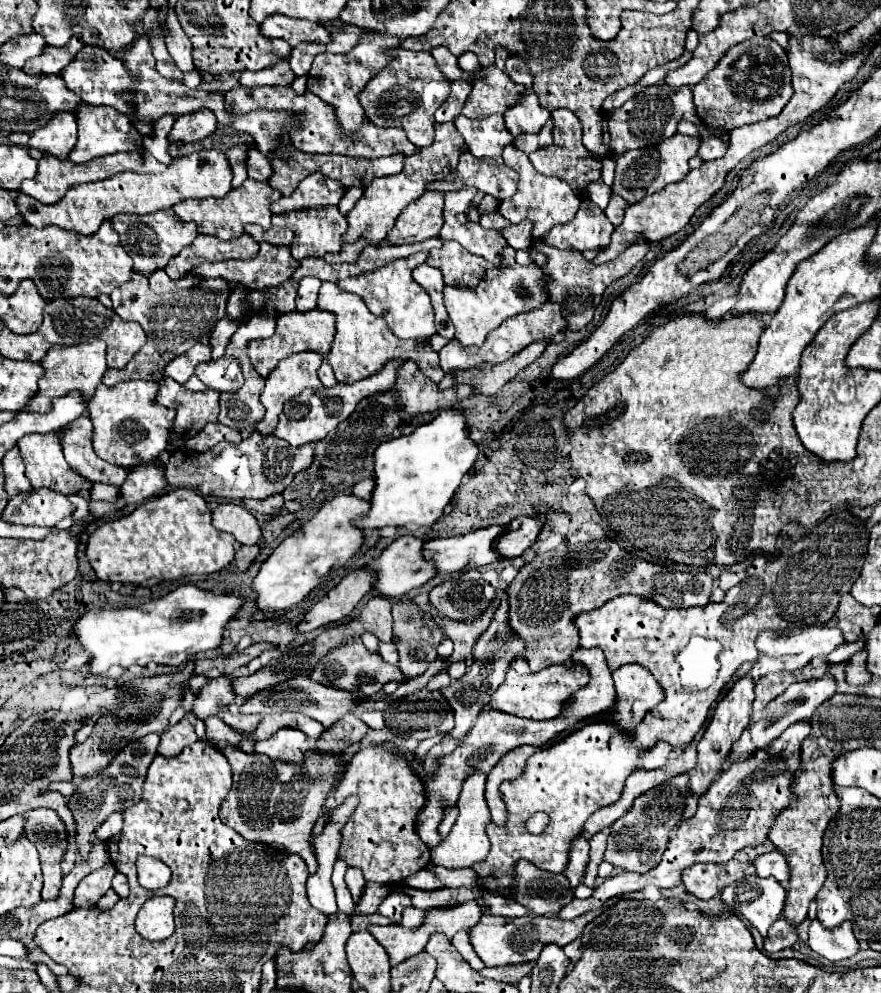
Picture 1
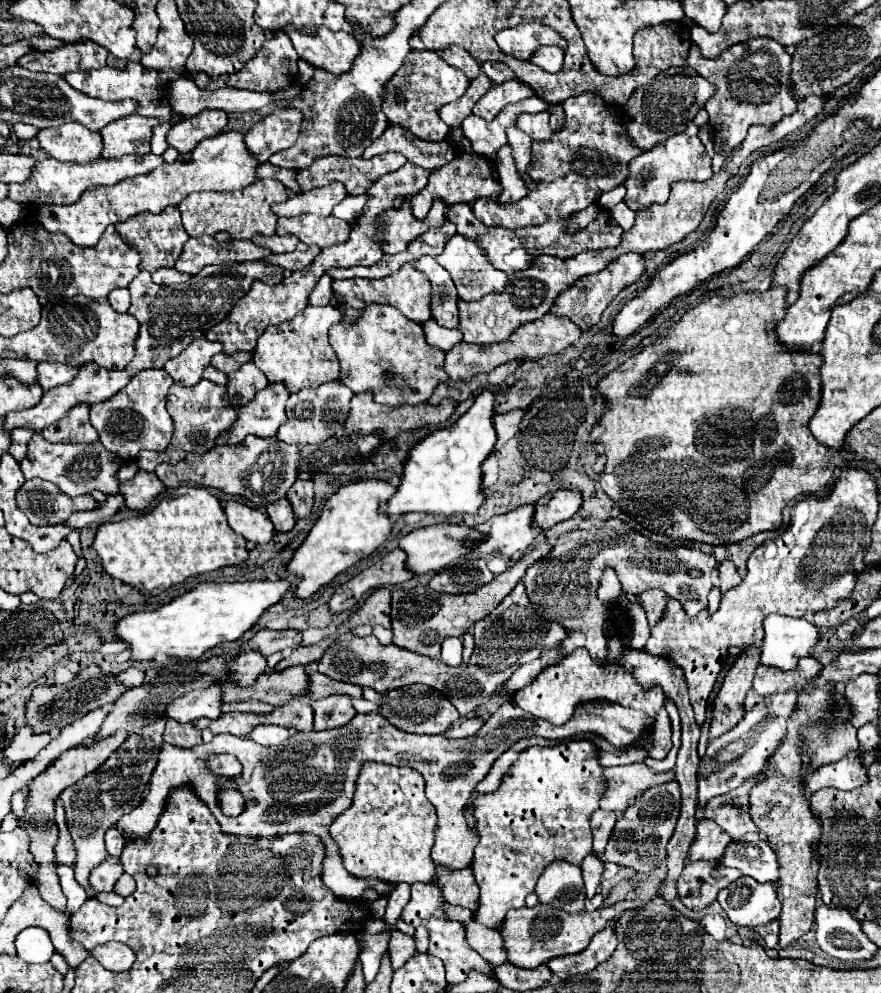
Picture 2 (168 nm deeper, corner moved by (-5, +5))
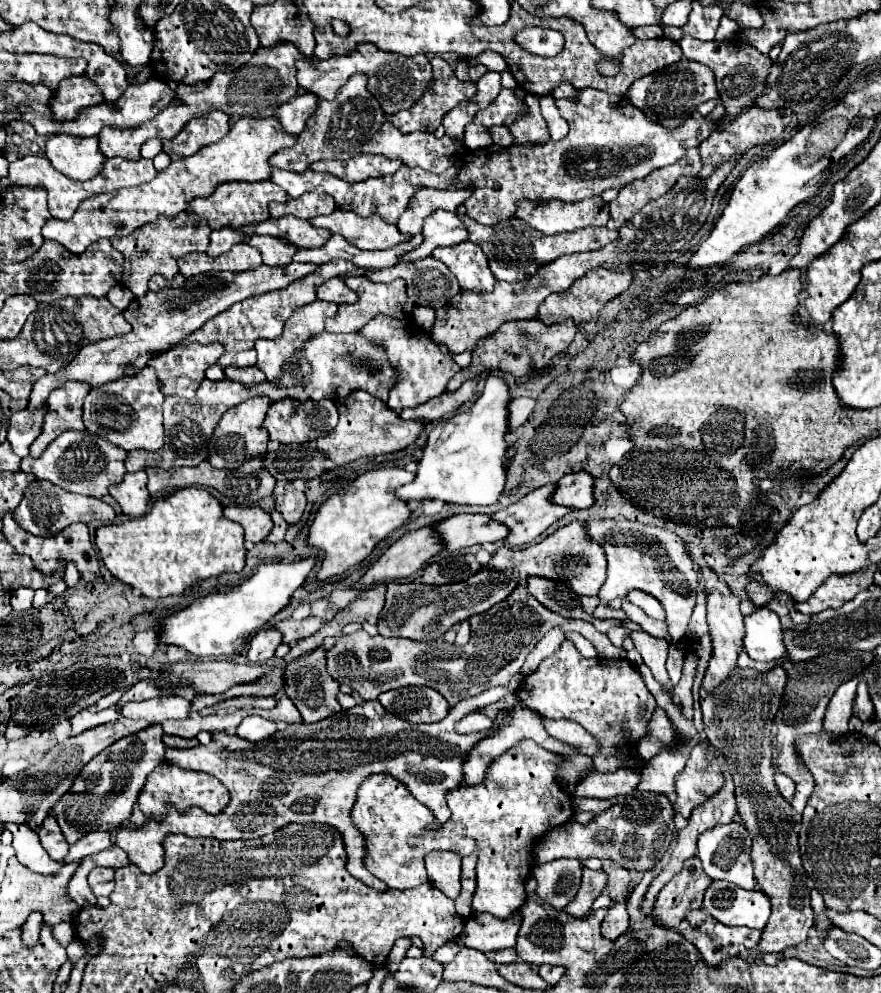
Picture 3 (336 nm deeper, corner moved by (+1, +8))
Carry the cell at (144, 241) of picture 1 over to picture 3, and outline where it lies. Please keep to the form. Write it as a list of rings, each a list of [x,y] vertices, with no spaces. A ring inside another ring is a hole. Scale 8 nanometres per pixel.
[[[180,214],[174,220],[164,220],[164,216],[160,216],[158,222],[146,224],[144,228],[138,228],[136,232],[132,232],[132,236],[124,236],[120,240],[112,240],[112,246],[124,256],[124,276],[122,276],[122,284],[134,294],[134,298],[144,296],[146,290],[146,282],[150,280],[150,276],[154,274],[162,274],[164,278],[168,278],[168,272],[174,270],[174,262],[176,262],[176,274],[178,274],[178,258],[190,254],[190,252],[206,252],[208,248],[208,238],[212,228],[208,226],[208,222],[196,214]]]

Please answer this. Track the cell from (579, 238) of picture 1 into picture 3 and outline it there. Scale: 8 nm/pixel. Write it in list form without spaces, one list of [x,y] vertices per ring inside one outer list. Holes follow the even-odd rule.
[[[458,214],[458,216],[464,220],[464,224],[470,232],[470,242],[484,250],[494,278],[506,280],[506,282],[526,280],[526,278],[534,276],[540,266],[550,264],[558,256],[598,250],[598,248],[606,246],[608,242],[616,240],[616,236],[618,236],[618,230],[610,230],[606,226],[582,228],[582,230],[568,232],[564,236],[546,236],[542,232],[536,232],[532,226],[528,226],[524,220],[518,220],[518,218],[510,218],[510,220],[504,220],[504,222],[494,224],[494,226],[482,226],[482,224],[476,224],[474,220],[468,220],[468,216],[464,216],[464,214]]]

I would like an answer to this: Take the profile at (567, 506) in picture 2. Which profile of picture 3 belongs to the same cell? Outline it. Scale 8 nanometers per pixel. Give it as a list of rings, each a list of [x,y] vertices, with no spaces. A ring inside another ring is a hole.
[[[588,472],[566,474],[554,492],[552,498],[560,506],[568,506],[572,510],[590,508],[594,504],[594,478]]]

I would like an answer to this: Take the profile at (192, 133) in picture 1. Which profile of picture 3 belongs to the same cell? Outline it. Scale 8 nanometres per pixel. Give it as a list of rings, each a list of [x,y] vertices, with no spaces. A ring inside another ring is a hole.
[[[210,112],[200,120],[190,120],[176,140],[164,140],[162,152],[166,152],[172,160],[180,160],[196,154],[200,148],[218,142],[228,134],[228,116],[224,112]]]

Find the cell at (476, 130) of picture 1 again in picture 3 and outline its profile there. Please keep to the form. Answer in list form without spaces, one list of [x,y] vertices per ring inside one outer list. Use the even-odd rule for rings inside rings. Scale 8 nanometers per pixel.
[[[476,122],[468,124],[466,132],[464,132],[464,144],[468,150],[478,150],[478,148],[490,148],[492,146],[492,138],[488,134],[488,130]]]

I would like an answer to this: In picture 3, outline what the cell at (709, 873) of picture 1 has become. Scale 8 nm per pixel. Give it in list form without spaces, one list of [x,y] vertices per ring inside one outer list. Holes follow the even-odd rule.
[[[688,858],[680,874],[676,874],[664,890],[660,890],[654,906],[654,924],[676,930],[688,910],[702,908],[702,898],[712,880],[704,876],[700,860]]]

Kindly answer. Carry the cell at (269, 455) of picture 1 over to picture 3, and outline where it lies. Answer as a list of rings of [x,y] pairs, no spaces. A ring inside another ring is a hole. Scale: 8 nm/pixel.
[[[252,458],[248,460],[242,468],[238,470],[216,470],[210,466],[210,462],[202,462],[196,468],[174,468],[174,470],[160,470],[160,468],[146,468],[148,474],[148,492],[154,496],[156,492],[164,488],[188,488],[188,486],[206,486],[218,490],[222,496],[232,498],[234,504],[238,506],[252,506],[264,496],[272,496],[272,490],[276,486],[276,480],[262,468],[262,458]]]

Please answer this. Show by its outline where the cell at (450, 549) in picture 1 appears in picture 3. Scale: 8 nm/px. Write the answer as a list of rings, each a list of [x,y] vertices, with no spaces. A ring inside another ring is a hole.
[[[556,484],[542,486],[526,494],[516,504],[492,514],[494,520],[510,528],[510,536],[506,538],[510,546],[530,544],[534,538],[546,532],[548,526],[552,526],[554,522],[558,522],[570,512],[570,508],[558,506],[552,502],[554,490],[556,490]]]

